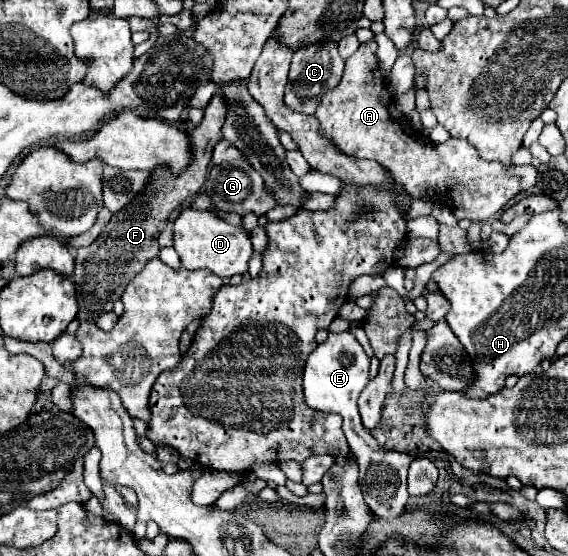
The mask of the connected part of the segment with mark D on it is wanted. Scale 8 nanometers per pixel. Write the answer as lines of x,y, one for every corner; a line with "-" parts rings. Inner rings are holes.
191,208
183,210
173,224
173,246
181,258
181,266
187,270
209,268
221,278
245,274
253,252
249,234
243,226
227,222
219,212
195,212

